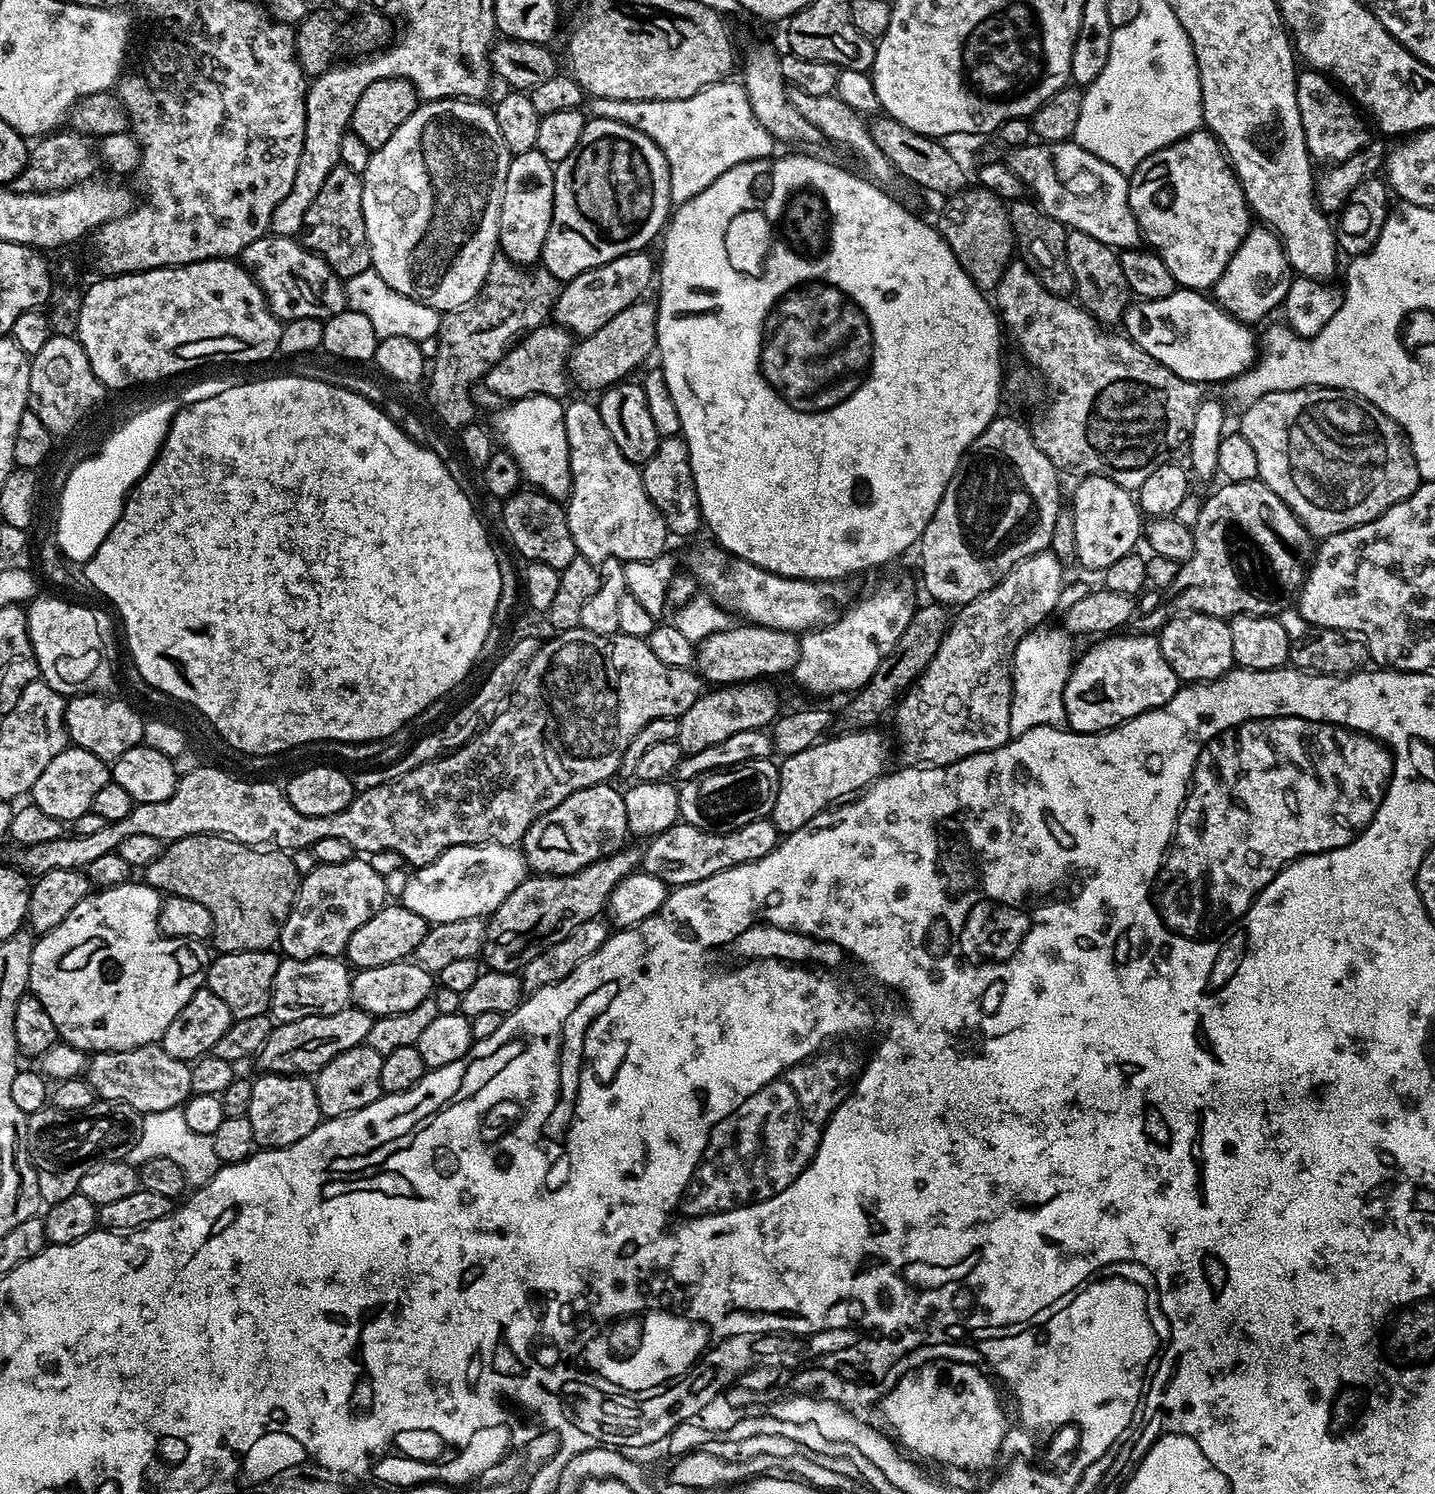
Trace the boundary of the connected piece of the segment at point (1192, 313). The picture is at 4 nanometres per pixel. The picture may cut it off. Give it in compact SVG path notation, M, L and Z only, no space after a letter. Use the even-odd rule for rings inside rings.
M1179 287L1163 300L1139 299L1131 303L1124 312L1122 328L1128 339L1155 361L1180 378L1201 386L1206 386L1208 382L1220 384L1231 380L1251 368L1258 355L1258 342L1252 334L1253 329L1233 318L1199 289Z

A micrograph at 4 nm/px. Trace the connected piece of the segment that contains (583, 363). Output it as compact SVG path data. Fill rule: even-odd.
M641 298L639 300L636 301L636 303L631 304L630 306L626 306L626 310L622 310L621 312L619 312L618 314L614 314L614 318L610 321L610 322L606 322L606 326L602 326L602 330L594 330L594 334L590 334L589 336L583 337L583 339L581 339L579 341L579 343L577 343L575 345L575 347L573 347L572 353L570 354L570 358L568 359L568 375L570 377L571 383L573 385L576 384L578 387L581 388L582 391L581 393L584 394L590 394L590 393L586 393L586 392L593 392L593 394L599 394L601 392L604 391L605 388L611 388L612 385L614 384L618 384L624 381L627 381L629 379L628 376L631 374L632 371L635 370L636 367L639 366L640 363L643 362L644 359L647 358L648 355L653 353L655 353L657 351L657 346L656 346L656 304L650 302L650 304L647 304L647 299Z

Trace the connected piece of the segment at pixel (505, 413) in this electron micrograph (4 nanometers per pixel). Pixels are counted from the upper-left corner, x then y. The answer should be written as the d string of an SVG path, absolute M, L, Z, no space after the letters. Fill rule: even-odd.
M548 395L528 396L525 399L511 401L505 405L497 418L496 428L502 440L501 445L511 453L517 462L521 477L532 486L537 486L552 500L567 501L571 492L572 476L569 466L568 438L566 436L565 405L559 397Z

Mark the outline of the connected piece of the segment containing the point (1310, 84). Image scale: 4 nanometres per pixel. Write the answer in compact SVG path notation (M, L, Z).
M1315 70L1301 71L1296 77L1296 89L1298 114L1302 114L1302 130L1308 154L1313 161L1339 162L1364 149L1370 139L1365 117L1358 111L1357 105L1325 73Z

